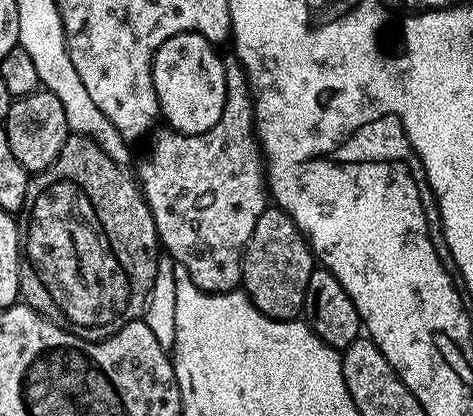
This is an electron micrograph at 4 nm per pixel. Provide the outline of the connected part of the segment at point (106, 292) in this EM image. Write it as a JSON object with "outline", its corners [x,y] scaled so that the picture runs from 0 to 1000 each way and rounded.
{"outline":[[[152,320],[140,334],[123,382],[106,392],[89,413],[74,418],[61,433],[51,500],[47,505],[47,615],[42,623],[42,714],[49,731],[59,733],[72,748],[80,748],[99,772],[112,772],[123,786],[152,800],[159,810],[171,810],[184,820],[222,820],[233,805],[241,805],[266,776],[292,772],[302,764],[304,738],[313,731],[313,712],[326,690],[326,661],[334,651],[334,632],[342,615],[338,570],[330,563],[330,538],[321,500],[304,478],[304,466],[292,442],[290,428],[271,418],[264,399],[241,392],[199,334],[175,329],[171,320]]]}

